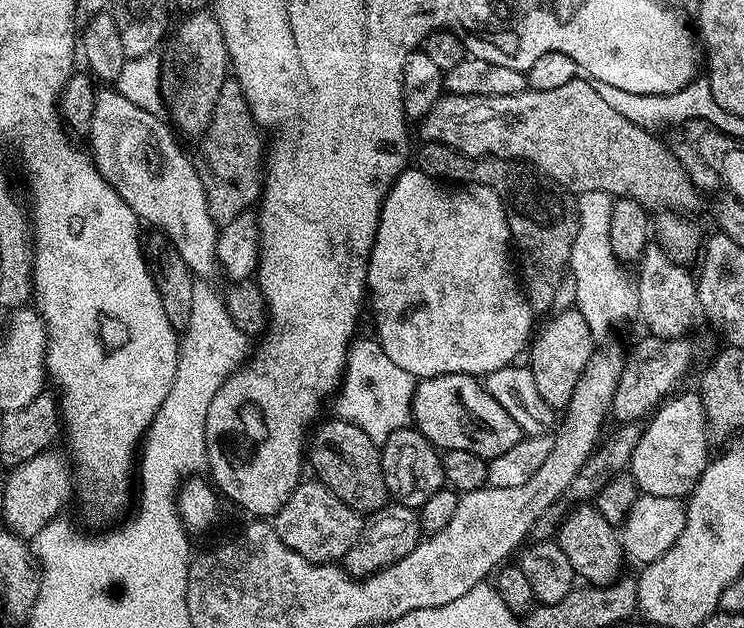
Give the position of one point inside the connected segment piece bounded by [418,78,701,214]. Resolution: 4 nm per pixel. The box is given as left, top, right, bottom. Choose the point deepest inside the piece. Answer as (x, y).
(571, 134)

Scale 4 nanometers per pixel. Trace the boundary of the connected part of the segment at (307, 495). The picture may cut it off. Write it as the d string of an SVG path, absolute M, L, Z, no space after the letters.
M311 479L297 484L290 498L286 498L284 505L276 511L274 527L278 538L282 538L290 550L302 554L302 558L315 564L336 564L343 561L354 542L358 542L364 520L361 513L346 506L346 502L342 502L342 498L335 496L319 479Z

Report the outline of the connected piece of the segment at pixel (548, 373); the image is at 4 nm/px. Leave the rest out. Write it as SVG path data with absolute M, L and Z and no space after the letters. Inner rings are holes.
M575 310L556 312L544 324L544 329L535 333L530 344L532 361L530 367L534 374L534 383L538 385L538 394L554 410L567 409L570 398L574 398L574 386L578 386L580 376L586 366L592 363L594 337L590 326L582 314Z

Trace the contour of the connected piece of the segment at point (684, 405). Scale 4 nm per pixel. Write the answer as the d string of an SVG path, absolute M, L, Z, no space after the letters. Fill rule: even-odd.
M699 391L683 392L669 396L651 413L650 419L643 425L638 446L634 446L630 475L635 478L636 487L643 495L675 500L687 497L696 487L701 474L708 469L710 429L706 410Z

